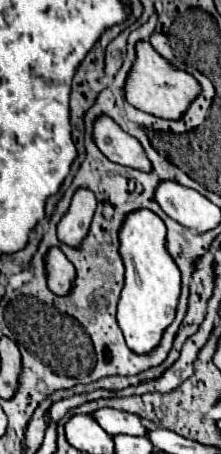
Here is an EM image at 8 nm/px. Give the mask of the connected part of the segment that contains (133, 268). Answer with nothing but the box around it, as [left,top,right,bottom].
[118,209,180,355]

